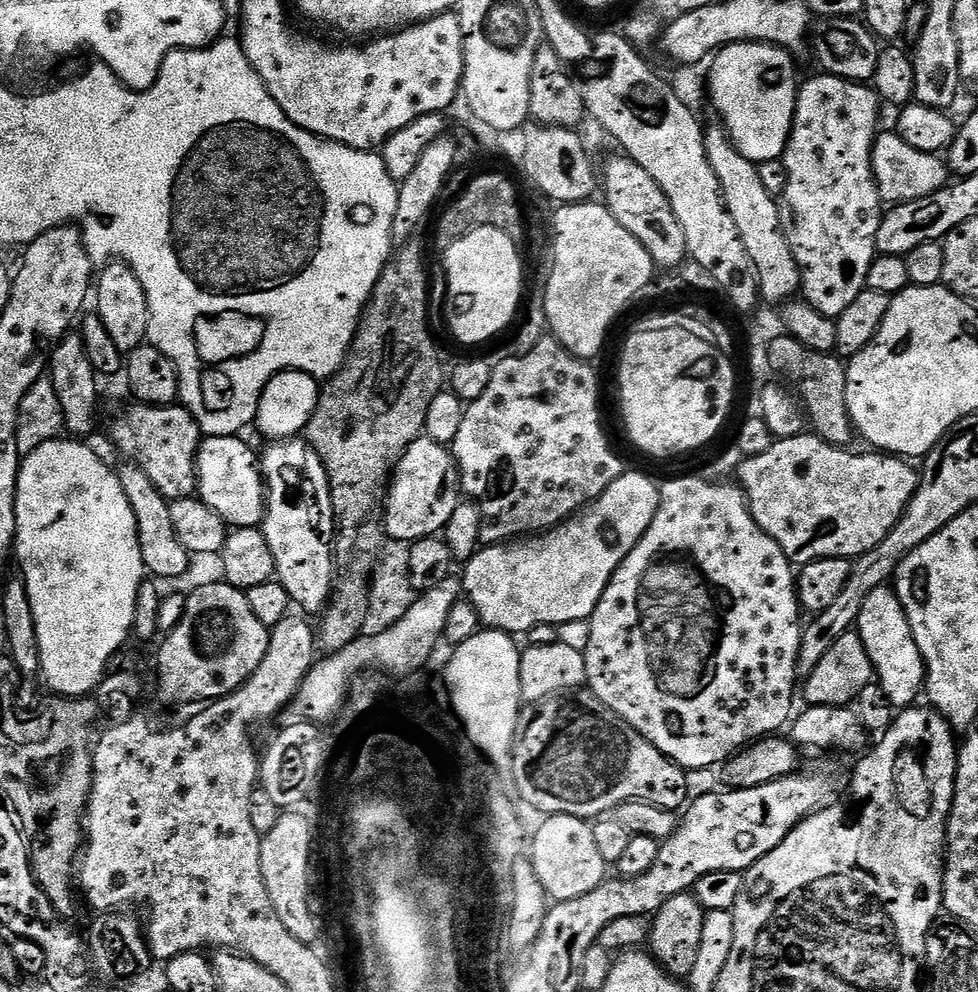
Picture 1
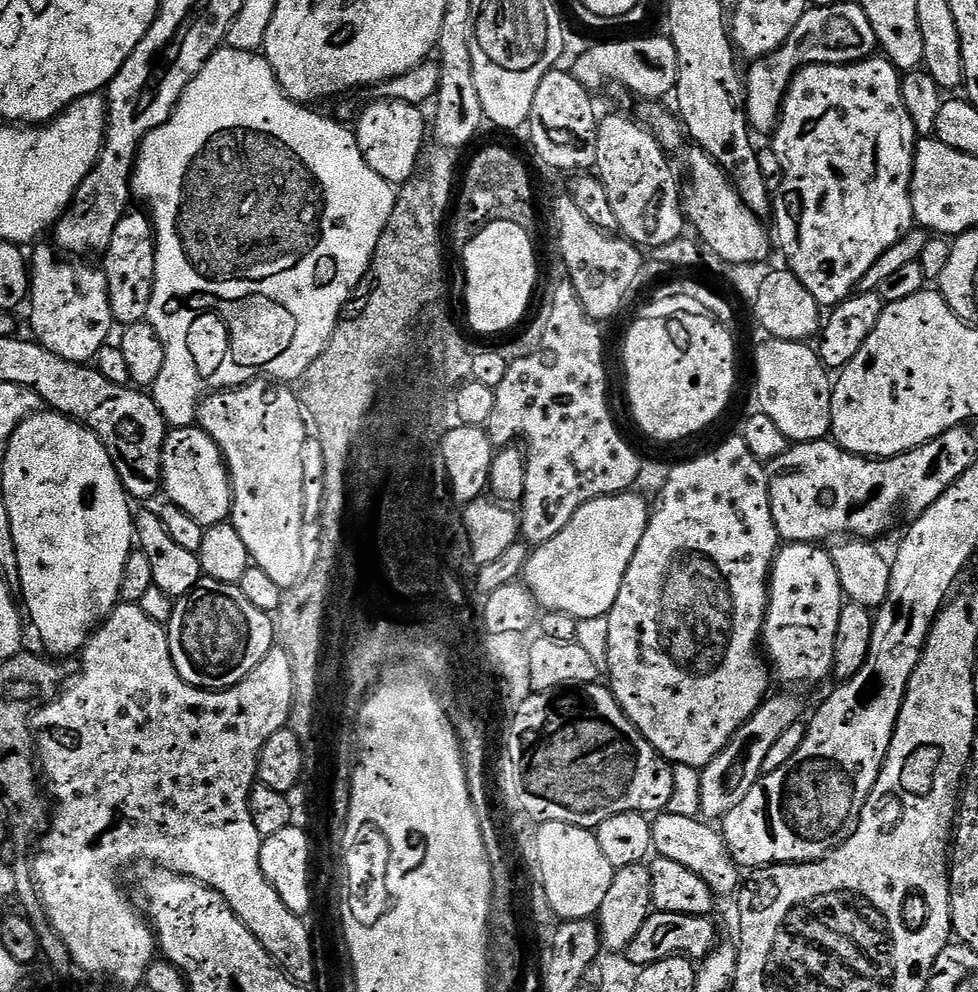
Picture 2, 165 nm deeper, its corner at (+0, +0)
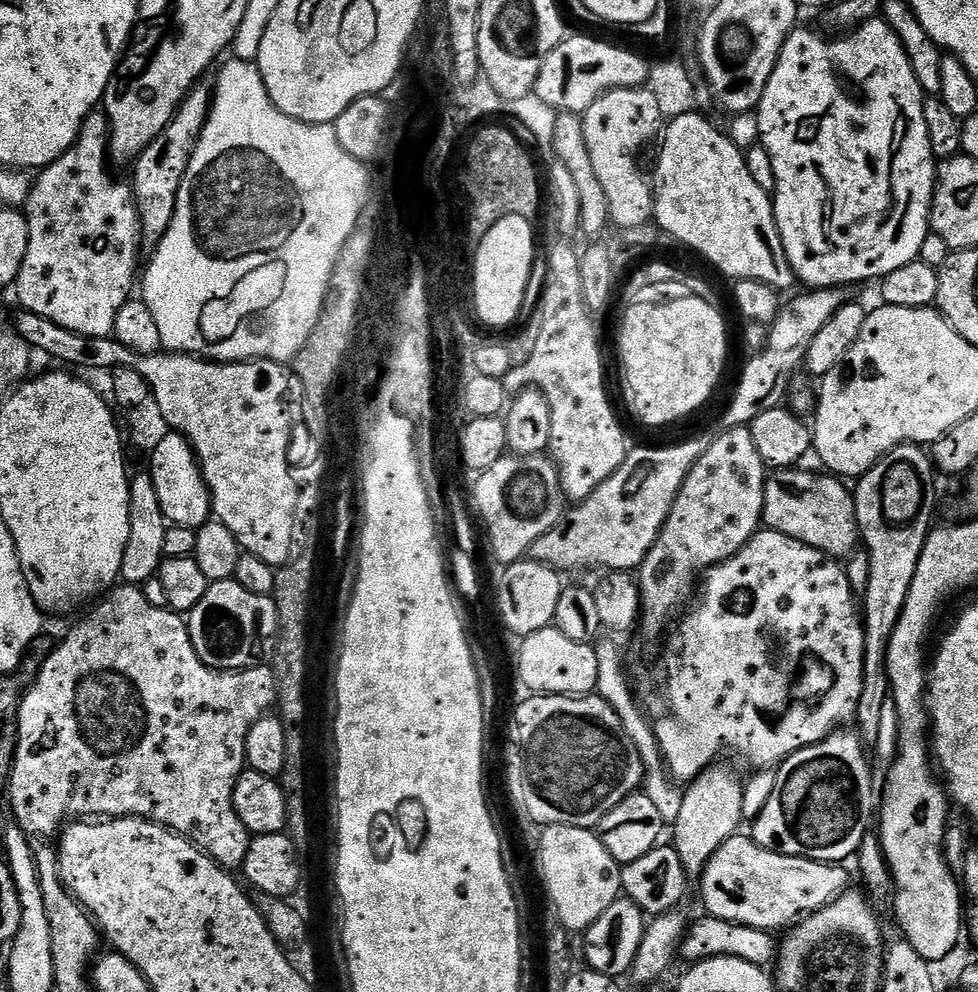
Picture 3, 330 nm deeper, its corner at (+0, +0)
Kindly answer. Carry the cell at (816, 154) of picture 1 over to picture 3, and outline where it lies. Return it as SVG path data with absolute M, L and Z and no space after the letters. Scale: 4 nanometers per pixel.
M875 18L836 35L838 36L823 36L820 32L811 32L804 26L797 26L782 46L782 54L774 66L774 74L770 74L760 106L754 113L756 128L760 131L759 143L774 162L776 191L772 196L772 213L776 215L776 229L797 281L812 290L853 286L852 284L860 284L863 280L879 282L886 274L894 274L894 270L917 260L922 250L922 242L926 242L930 231L932 195L936 192L938 175L938 161L932 153L930 134L926 130L926 94L920 89L914 66L910 66L910 58L898 34L894 34L892 27L882 18Z

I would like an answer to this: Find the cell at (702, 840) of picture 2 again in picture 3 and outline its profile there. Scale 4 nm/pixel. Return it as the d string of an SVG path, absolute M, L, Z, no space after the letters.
M737 834L726 842L722 842L722 846L716 851L714 858L710 858L710 862L704 868L704 872L698 877L700 896L704 899L703 911L707 913L707 915L718 918L719 920L734 922L735 924L750 926L751 928L763 928L765 932L776 934L779 933L779 928L784 928L783 930L791 929L793 926L799 924L804 917L814 915L815 912L822 910L830 902L837 900L849 887L848 872L844 868L847 867L841 866L840 864L823 864L821 860L811 860L810 858L802 858L801 856L784 856L780 852L771 852L762 846L758 846L756 841L749 838L747 835Z

